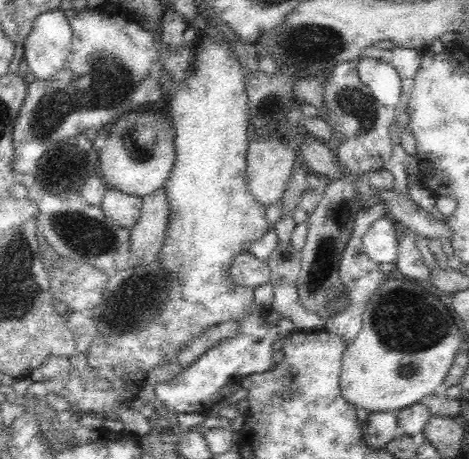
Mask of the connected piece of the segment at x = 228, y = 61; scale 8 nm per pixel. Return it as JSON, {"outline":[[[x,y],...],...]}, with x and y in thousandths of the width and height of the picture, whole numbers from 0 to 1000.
{"outline":[[[446,65],[441,76],[429,74],[424,87],[414,96],[416,100],[416,139],[412,142],[412,163],[403,163],[403,172],[394,172],[386,185],[371,192],[365,224],[365,251],[369,264],[371,294],[371,318],[375,325],[375,344],[371,362],[362,373],[360,386],[352,392],[350,414],[356,427],[356,442],[360,442],[360,486],[358,501],[352,514],[350,532],[343,540],[343,551],[337,556],[337,566],[343,571],[345,584],[356,593],[360,601],[360,643],[343,669],[343,682],[330,686],[326,695],[301,704],[292,717],[279,717],[279,721],[267,721],[258,728],[241,730],[211,730],[207,728],[194,743],[190,756],[190,769],[186,769],[183,797],[173,804],[151,802],[145,815],[136,819],[122,819],[113,826],[102,826],[94,832],[70,832],[60,847],[55,858],[66,863],[83,865],[98,863],[104,856],[119,856],[130,865],[136,865],[151,885],[173,891],[177,904],[194,902],[217,908],[235,908],[241,895],[267,878],[279,882],[288,869],[294,867],[296,852],[309,837],[313,826],[313,813],[337,797],[360,793],[362,789],[375,789],[380,771],[388,769],[388,763],[418,734],[431,730],[446,712],[461,710],[463,706],[478,704],[486,697],[518,697],[525,695],[533,682],[539,680],[542,667],[542,630],[537,625],[514,625],[497,619],[493,610],[488,582],[497,573],[499,560],[505,560],[512,551],[529,547],[531,536],[539,525],[552,525],[565,508],[574,503],[574,479],[567,471],[567,449],[548,440],[548,434],[539,429],[539,418],[531,418],[531,388],[527,388],[527,338],[531,329],[531,314],[544,298],[544,288],[531,285],[531,259],[527,257],[529,240],[529,209],[525,207],[525,179],[527,159],[525,153],[510,142],[505,126],[501,124],[495,107],[497,96],[486,87],[478,85],[473,76],[463,70]]]}

